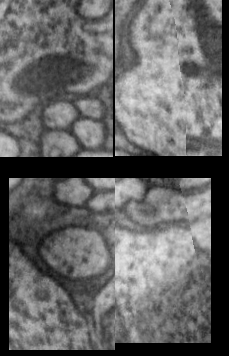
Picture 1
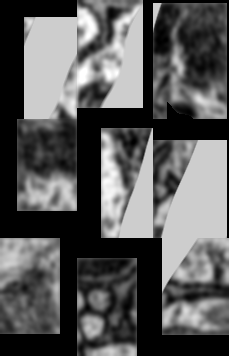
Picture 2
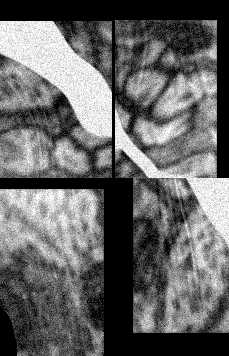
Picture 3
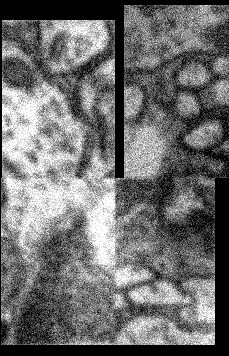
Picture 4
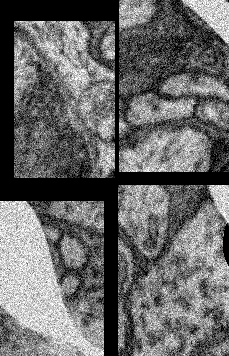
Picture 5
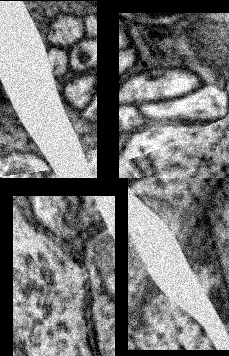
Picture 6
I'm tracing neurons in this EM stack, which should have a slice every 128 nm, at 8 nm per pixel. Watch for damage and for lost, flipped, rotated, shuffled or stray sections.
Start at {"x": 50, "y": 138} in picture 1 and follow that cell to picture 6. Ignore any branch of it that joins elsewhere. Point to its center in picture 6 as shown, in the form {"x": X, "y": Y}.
{"x": 57, "y": 60}

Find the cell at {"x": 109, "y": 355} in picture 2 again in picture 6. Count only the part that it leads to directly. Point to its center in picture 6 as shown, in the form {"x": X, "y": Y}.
{"x": 167, "y": 83}

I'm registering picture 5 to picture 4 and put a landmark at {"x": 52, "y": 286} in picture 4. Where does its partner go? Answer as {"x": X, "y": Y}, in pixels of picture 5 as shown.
{"x": 63, "y": 130}

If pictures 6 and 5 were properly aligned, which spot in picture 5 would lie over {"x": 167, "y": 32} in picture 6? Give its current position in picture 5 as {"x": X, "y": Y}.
{"x": 199, "y": 38}

